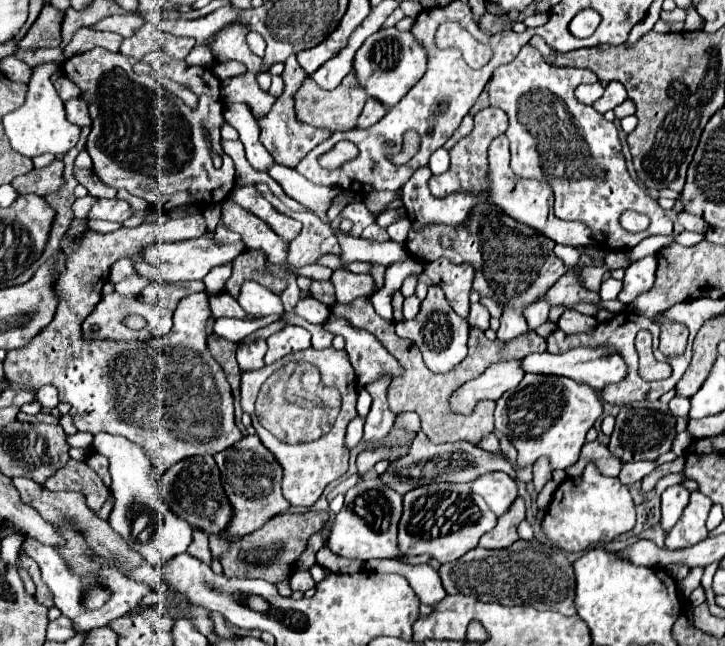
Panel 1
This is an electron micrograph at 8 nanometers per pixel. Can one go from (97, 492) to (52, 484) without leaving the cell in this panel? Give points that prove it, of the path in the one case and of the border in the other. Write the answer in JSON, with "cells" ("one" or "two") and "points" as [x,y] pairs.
{"cells":"one","points":[[74,476]]}

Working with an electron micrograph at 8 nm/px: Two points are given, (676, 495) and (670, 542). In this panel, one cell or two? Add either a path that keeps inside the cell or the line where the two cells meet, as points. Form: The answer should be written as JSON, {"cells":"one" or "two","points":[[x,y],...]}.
{"cells":"two","points":[[666,533],[669,533],[673,529],[673,526],[679,521],[679,518],[681,518],[681,516],[683,515],[685,508],[689,505],[690,493]]}

